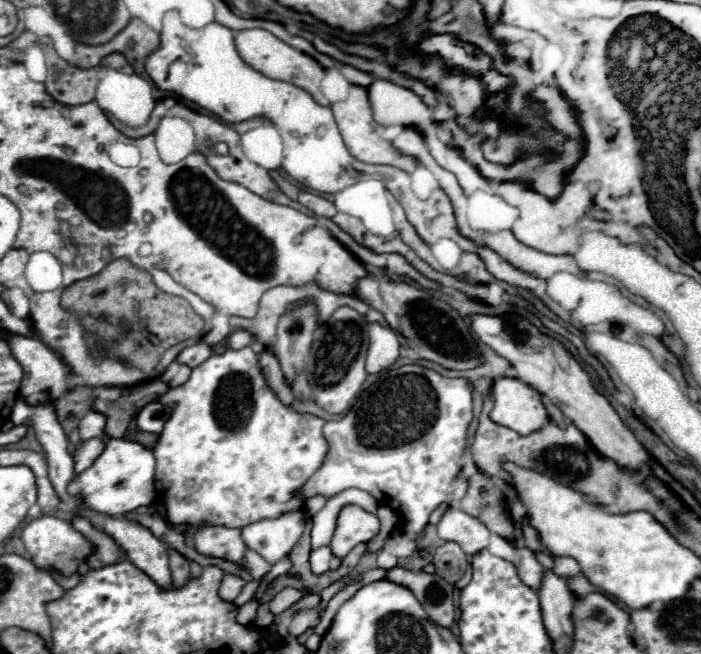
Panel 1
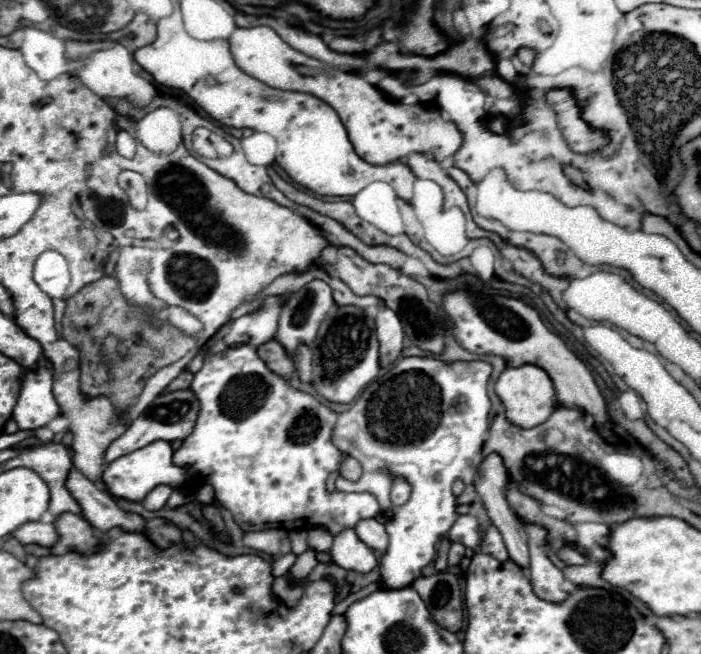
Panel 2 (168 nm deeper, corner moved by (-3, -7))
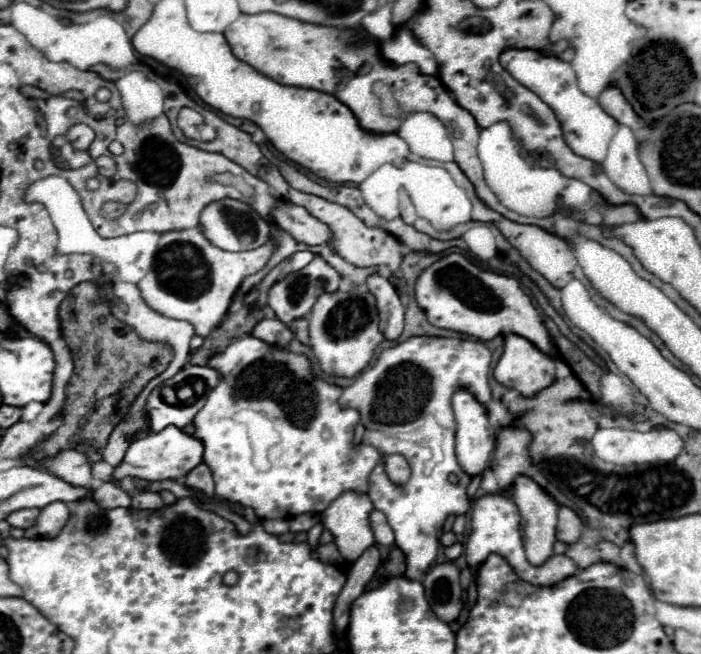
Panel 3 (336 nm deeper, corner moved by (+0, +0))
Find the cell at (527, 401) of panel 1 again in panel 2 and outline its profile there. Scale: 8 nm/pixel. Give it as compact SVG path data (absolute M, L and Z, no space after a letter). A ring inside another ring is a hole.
M535 364L507 366L503 370L503 374L499 376L499 380L495 382L495 392L501 398L501 402L505 404L509 422L513 422L521 428L533 428L533 426L543 424L557 406L555 388L553 388L553 382L551 382L549 374Z

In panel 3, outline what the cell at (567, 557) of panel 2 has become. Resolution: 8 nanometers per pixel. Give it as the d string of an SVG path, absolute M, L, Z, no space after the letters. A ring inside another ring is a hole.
M560 507L558 509L558 527L556 527L556 539L566 543L566 545L574 545L580 539L582 533L582 519L568 507Z

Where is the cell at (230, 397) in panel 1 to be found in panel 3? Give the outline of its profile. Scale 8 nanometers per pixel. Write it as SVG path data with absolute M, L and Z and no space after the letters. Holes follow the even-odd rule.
M246 335L232 341L226 351L212 355L208 367L218 371L220 381L210 389L206 405L194 417L194 437L204 443L204 461L214 475L218 499L252 507L258 519L278 519L302 513L324 513L344 491L368 493L368 475L378 463L384 463L386 475L394 485L406 485L410 467L402 455L380 455L372 445L352 445L360 415L354 409L340 409L338 397L342 389L316 379L304 355L276 349Z

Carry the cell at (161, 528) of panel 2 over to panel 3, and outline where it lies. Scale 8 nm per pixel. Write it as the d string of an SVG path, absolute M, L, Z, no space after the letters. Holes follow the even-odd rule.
M136 493L132 497L132 507L134 509L148 509L148 511L156 511L164 507L164 501L158 493Z

